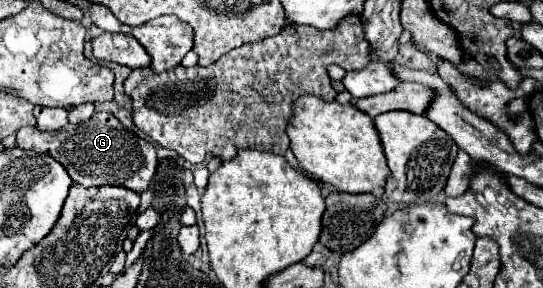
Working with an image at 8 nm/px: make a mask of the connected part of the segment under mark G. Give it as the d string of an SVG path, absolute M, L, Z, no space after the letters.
M95 112L91 120L83 124L67 124L67 130L41 132L39 128L21 128L17 134L17 146L31 152L53 156L65 166L71 180L83 186L123 186L137 194L145 192L157 166L157 154L151 142L139 138L127 130L111 112Z

